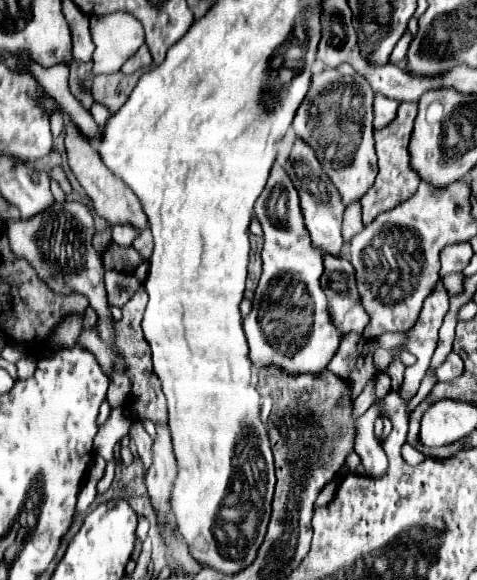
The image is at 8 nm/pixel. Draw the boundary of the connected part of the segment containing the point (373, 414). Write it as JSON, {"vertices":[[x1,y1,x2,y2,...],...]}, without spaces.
{"vertices":[[373,404,359,420,357,420,357,438,355,438,355,452,361,456,363,468,367,476,383,476,389,468,387,454,373,436,373,422,379,418,379,404]]}

